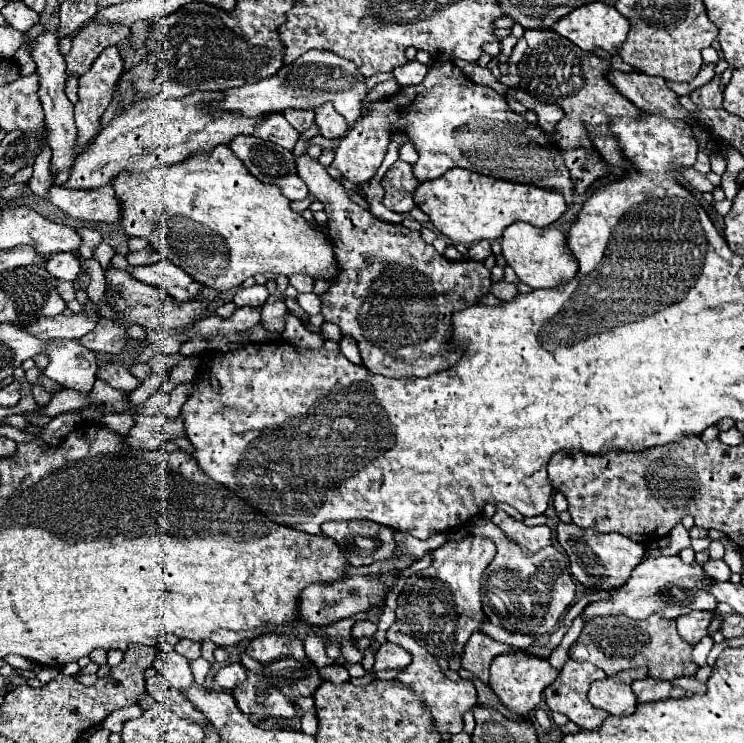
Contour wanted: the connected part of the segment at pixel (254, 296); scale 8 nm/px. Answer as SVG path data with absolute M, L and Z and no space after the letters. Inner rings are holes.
M254 284L250 288L240 288L234 294L236 306L262 306L268 298L268 290L264 284Z

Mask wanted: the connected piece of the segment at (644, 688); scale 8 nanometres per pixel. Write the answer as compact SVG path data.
M654 678L634 680L632 682L632 692L636 694L636 698L638 698L640 704L656 702L656 700L666 700L666 698L682 698L682 696L686 696L686 690L674 688L670 682L654 680Z

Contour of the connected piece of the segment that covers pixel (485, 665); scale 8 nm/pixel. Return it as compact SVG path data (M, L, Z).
M476 632L470 636L464 654L462 654L462 668L476 674L484 684L488 684L488 672L490 672L490 662L498 654L514 652L512 646L502 644L492 640L490 636Z

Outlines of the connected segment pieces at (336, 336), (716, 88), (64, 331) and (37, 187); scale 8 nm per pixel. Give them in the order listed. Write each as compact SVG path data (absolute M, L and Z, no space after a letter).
M325 322L320 326L320 329L320 336L325 340L334 340L338 342L343 336L340 328L338 328L338 326L332 323Z
M716 74L708 84L704 84L702 88L696 88L694 92L690 92L690 100L698 106L698 108L722 108L724 102L724 88L720 84L722 76Z
M74 314L74 316L52 316L52 318L40 318L26 330L40 338L40 340L52 340L52 338L80 338L88 334L96 326L96 316L84 316L84 314Z
M42 148L40 150L40 154L36 156L36 162L34 162L34 174L32 174L32 178L28 180L28 186L32 188L32 192L34 194L38 194L38 196L42 196L42 198L46 198L46 194L48 194L48 188L52 188L52 180L50 180L50 158L52 158L52 154L50 154L50 148Z

